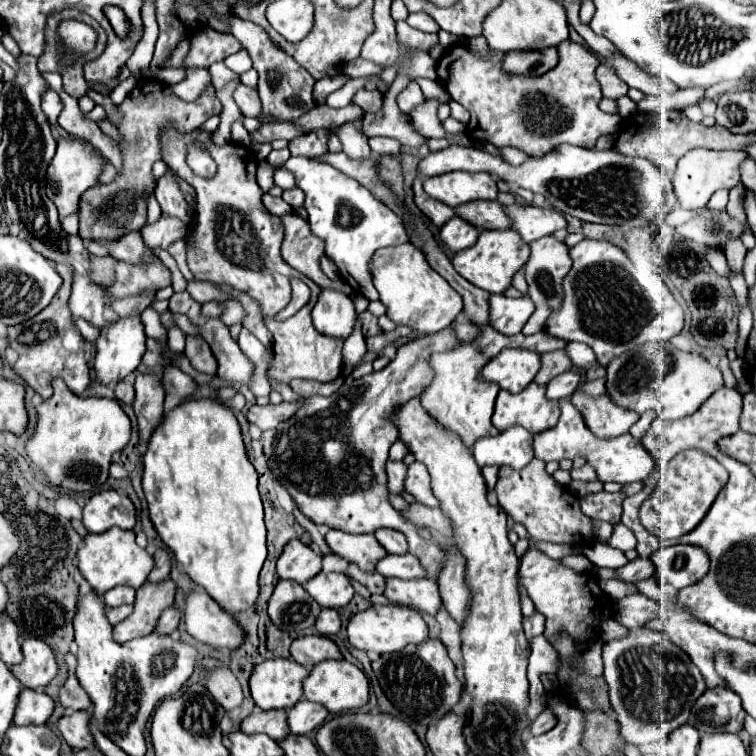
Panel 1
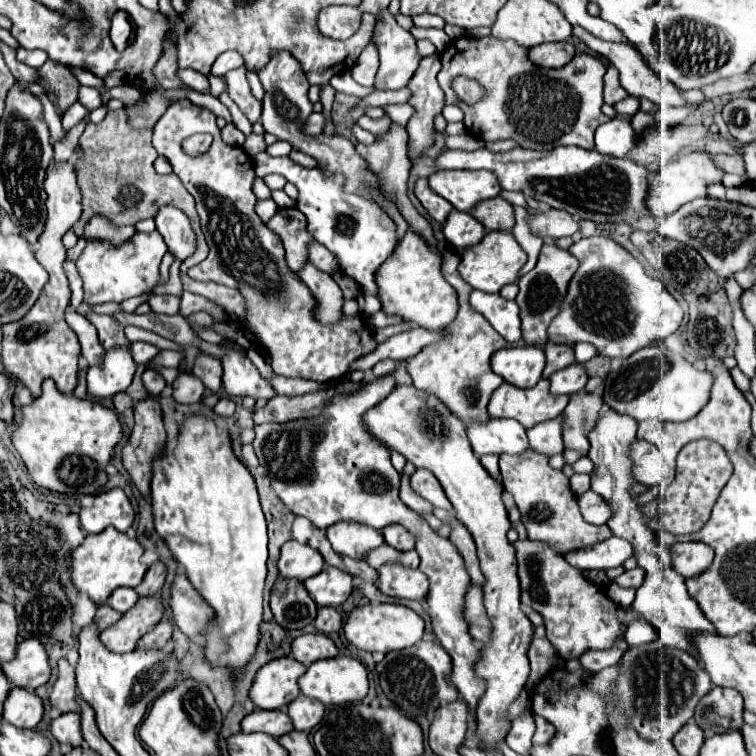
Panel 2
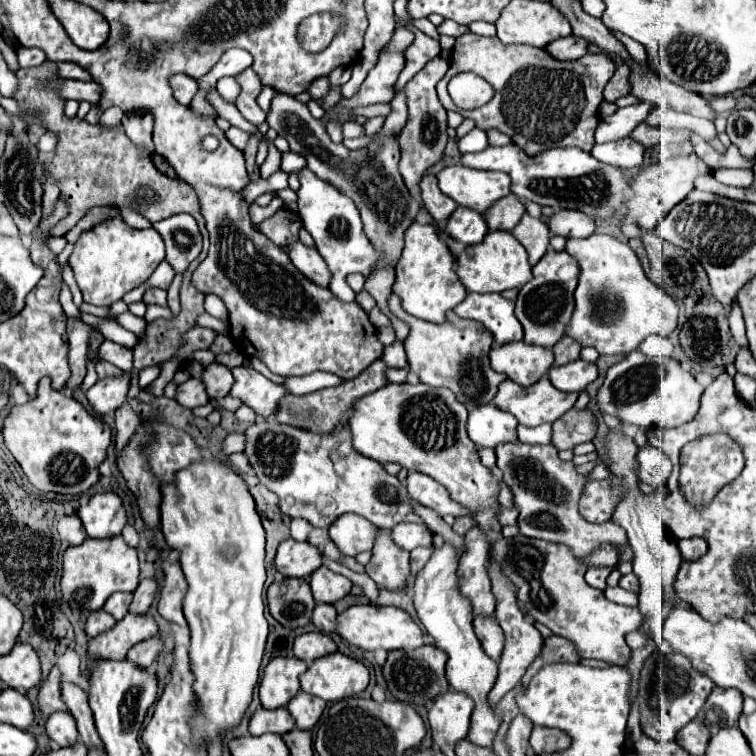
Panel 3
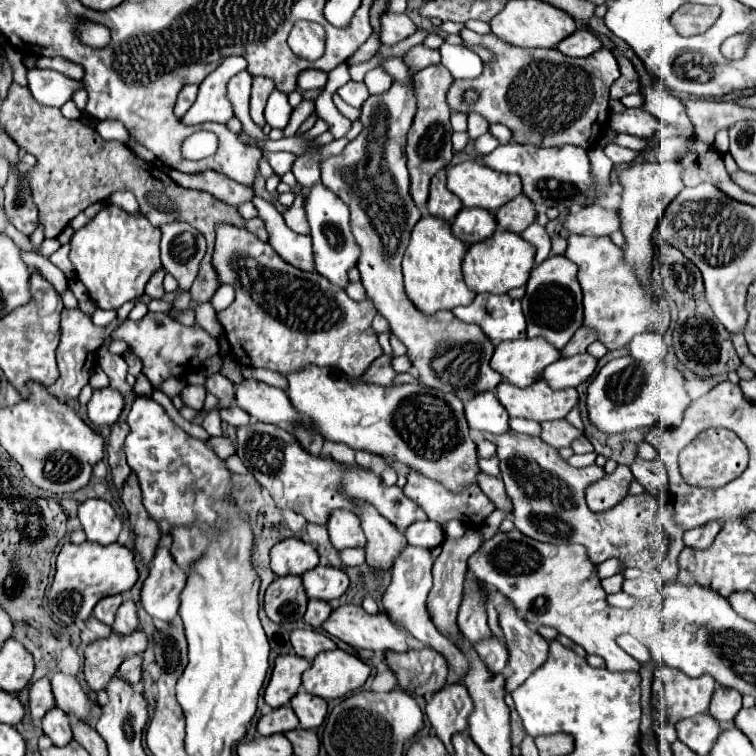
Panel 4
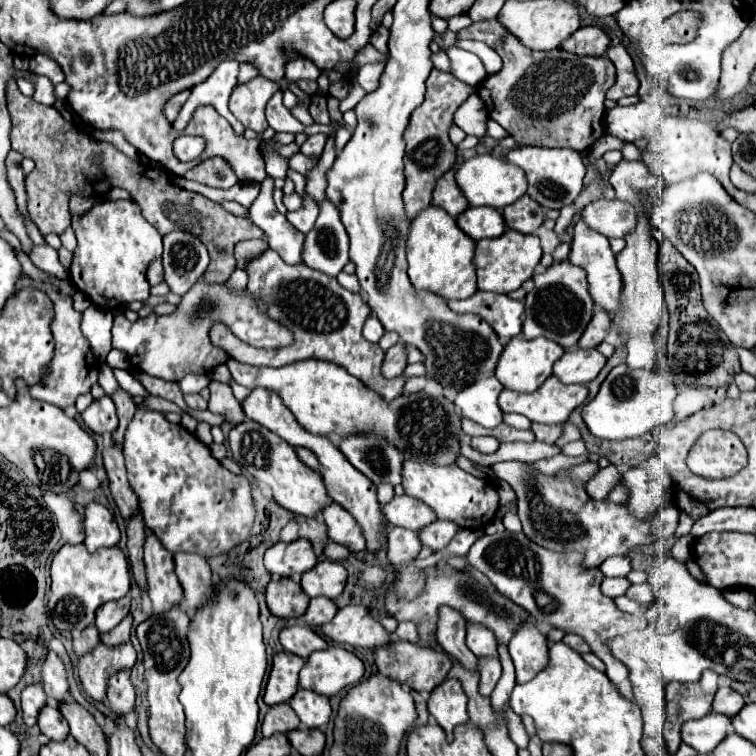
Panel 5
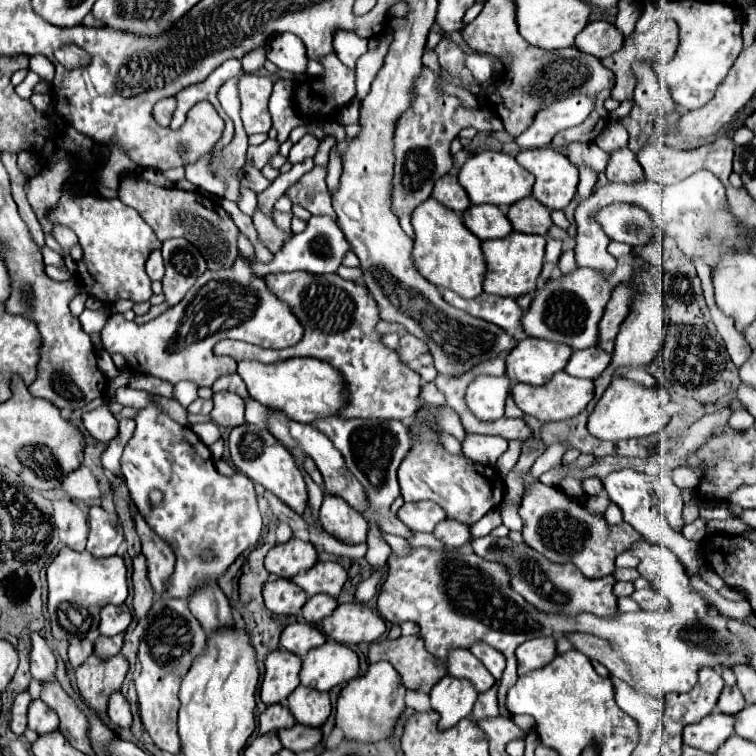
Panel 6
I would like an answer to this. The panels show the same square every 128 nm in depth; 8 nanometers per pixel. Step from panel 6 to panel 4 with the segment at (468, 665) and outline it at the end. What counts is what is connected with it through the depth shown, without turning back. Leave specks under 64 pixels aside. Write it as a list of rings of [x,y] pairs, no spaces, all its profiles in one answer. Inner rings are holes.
[[[466,530],[464,536],[458,540],[452,540],[446,536],[442,542],[442,552],[434,560],[434,568],[432,568],[434,588],[430,590],[430,596],[428,596],[428,612],[430,612],[436,628],[452,640],[456,640],[456,636],[458,636],[456,616],[458,616],[458,608],[462,602],[462,594],[464,594],[464,576],[468,572],[466,562],[468,562],[468,556],[472,556],[472,552],[476,552],[476,548],[480,548],[480,540],[482,540],[482,536],[478,530]]]

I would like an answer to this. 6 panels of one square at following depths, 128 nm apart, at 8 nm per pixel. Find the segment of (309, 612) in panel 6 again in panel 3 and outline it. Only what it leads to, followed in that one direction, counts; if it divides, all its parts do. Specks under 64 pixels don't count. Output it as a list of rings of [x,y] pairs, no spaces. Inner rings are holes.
[[[318,604],[314,608],[314,614],[312,614],[312,624],[324,632],[324,634],[330,634],[336,630],[336,608],[332,604]]]

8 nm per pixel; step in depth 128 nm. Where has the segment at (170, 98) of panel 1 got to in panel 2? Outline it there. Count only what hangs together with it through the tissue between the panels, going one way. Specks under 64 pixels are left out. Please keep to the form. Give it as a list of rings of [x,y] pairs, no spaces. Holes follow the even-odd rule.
[[[126,108],[112,110],[104,118],[102,124],[88,124],[84,134],[80,136],[80,148],[84,150],[84,158],[76,164],[76,174],[78,174],[78,186],[82,190],[82,218],[72,226],[72,230],[82,236],[84,224],[92,216],[104,216],[106,220],[112,220],[116,226],[124,224],[136,224],[146,218],[154,218],[158,208],[164,204],[172,204],[186,212],[186,216],[192,222],[192,230],[196,232],[196,252],[188,256],[180,270],[186,272],[190,266],[202,262],[208,256],[208,244],[204,240],[204,234],[200,230],[198,214],[194,208],[194,198],[192,194],[184,188],[184,184],[178,180],[176,174],[160,176],[154,172],[152,162],[158,158],[152,146],[152,130],[136,130],[128,122],[128,112]]]

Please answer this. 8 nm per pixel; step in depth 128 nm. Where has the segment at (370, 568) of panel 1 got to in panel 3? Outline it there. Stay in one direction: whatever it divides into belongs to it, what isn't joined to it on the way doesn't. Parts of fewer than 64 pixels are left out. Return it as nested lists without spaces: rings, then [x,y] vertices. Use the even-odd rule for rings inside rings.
[[[344,514],[328,528],[328,534],[330,534],[332,542],[338,546],[338,550],[342,554],[356,556],[356,554],[360,554],[364,550],[374,548],[376,526],[372,526],[362,516]]]

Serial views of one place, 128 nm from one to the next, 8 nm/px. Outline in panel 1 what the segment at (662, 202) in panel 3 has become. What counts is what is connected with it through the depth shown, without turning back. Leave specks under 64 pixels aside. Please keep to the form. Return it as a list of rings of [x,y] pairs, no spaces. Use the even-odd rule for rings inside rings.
[[[694,148],[690,150],[680,162],[678,168],[674,172],[672,184],[674,184],[674,192],[680,200],[682,206],[690,206],[692,208],[702,208],[706,206],[706,202],[710,200],[710,196],[716,190],[730,190],[734,186],[738,186],[740,180],[740,164],[746,160],[748,156],[744,156],[744,152],[740,150],[706,150],[706,148]]]

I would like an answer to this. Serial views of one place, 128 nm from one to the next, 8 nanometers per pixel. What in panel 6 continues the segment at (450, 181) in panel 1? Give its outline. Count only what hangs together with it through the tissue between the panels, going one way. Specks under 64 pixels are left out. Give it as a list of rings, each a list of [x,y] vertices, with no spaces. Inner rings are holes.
[[[480,152],[474,154],[466,160],[466,164],[462,166],[460,174],[458,174],[458,182],[464,186],[464,190],[470,196],[472,204],[496,204],[496,206],[510,206],[522,198],[526,198],[528,194],[532,194],[532,186],[534,186],[534,176],[524,170],[512,156],[504,154],[504,152]]]

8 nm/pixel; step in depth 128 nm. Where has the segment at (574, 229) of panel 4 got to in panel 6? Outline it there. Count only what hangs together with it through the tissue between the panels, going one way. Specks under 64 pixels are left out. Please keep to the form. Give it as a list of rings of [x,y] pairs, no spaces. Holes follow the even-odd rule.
[[[612,204],[604,206],[596,214],[596,222],[602,226],[606,236],[616,242],[630,246],[644,246],[652,238],[652,218],[648,212],[634,204]]]

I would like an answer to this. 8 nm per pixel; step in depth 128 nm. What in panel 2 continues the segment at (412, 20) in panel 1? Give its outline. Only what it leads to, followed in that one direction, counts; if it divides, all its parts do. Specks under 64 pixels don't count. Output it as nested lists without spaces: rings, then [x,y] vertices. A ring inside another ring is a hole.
[[[420,14],[420,16],[414,16],[412,20],[414,20],[414,26],[420,26],[420,28],[444,28],[446,24],[434,14]]]

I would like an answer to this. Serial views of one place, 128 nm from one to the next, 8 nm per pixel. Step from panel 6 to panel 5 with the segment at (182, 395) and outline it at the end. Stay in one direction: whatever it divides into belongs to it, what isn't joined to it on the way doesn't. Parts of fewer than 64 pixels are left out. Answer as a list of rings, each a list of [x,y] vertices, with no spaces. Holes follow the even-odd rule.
[[[188,374],[188,376],[184,376],[180,380],[180,386],[182,386],[184,394],[196,394],[202,388],[206,388],[208,384],[210,384],[210,376],[208,374]]]

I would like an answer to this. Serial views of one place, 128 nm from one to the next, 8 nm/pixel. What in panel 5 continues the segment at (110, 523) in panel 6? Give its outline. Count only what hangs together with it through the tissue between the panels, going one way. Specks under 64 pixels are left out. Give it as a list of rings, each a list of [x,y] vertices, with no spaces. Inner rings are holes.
[[[90,502],[86,506],[84,530],[86,530],[84,544],[90,552],[96,552],[98,548],[110,548],[120,542],[120,528],[112,512],[98,502]]]

